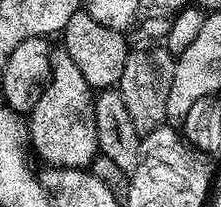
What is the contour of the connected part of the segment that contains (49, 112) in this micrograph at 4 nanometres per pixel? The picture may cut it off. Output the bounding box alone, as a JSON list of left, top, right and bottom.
[28,46,99,169]

